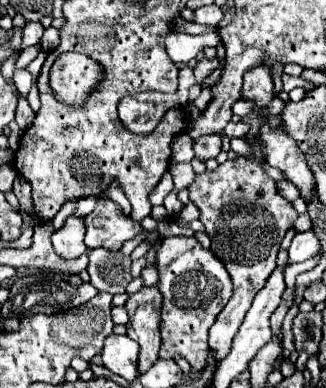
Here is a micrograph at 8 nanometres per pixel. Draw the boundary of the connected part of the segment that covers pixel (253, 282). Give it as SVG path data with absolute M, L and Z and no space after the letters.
M259 66L257 70L249 70L243 80L241 88L241 100L247 100L253 104L253 110L241 118L241 122L249 124L249 132L245 134L245 140L251 148L249 156L237 156L235 160L227 160L217 166L213 172L203 172L195 178L195 182L189 186L191 202L201 212L201 222L211 238L211 252L223 260L227 272L231 274L231 280L235 284L231 300L225 304L225 308L219 312L215 324L209 330L209 348L213 352L215 364L229 354L229 342L233 340L233 334L237 334L237 326L241 326L245 314L249 312L249 306L253 304L253 298L261 286L265 286L269 274L275 270L275 260L279 252L279 244L289 228L293 228L293 222L297 220L297 210L289 200L285 200L279 194L277 182L267 176L265 164L265 144L259 136L261 124L265 122L265 106L275 98L273 94L273 80L269 74L269 66Z

